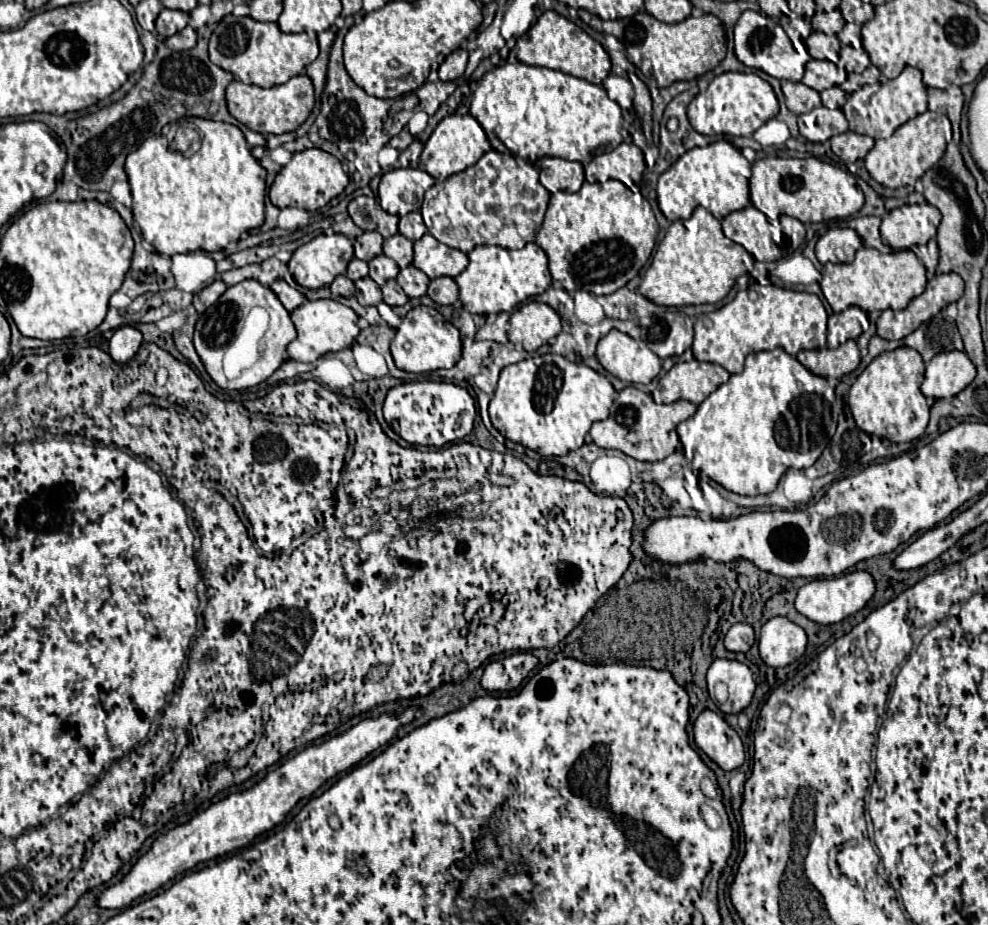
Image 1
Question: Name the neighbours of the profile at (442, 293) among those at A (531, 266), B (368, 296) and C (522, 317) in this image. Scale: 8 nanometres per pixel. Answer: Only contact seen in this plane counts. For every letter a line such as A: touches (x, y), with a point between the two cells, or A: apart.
A: touches (458, 289)
B: apart
C: apart

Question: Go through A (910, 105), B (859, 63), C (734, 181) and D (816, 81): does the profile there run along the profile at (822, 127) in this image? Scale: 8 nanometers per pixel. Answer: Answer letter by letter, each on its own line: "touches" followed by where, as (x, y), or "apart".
A: touches (845, 118)
B: apart
C: apart
D: apart

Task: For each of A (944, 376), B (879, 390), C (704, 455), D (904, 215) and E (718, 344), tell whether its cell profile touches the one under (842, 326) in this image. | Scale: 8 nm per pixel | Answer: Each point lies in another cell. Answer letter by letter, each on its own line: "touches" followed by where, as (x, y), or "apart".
A: apart
B: apart
C: apart
D: apart
E: touches (826, 331)

